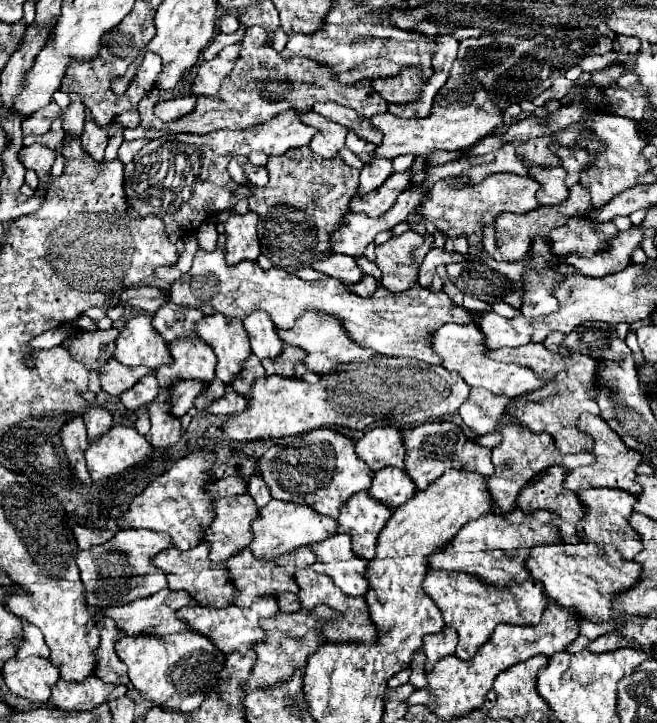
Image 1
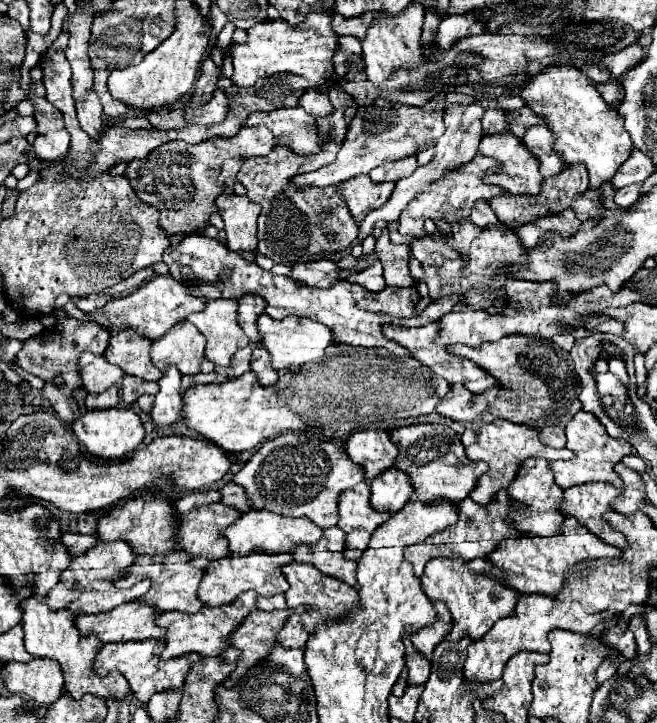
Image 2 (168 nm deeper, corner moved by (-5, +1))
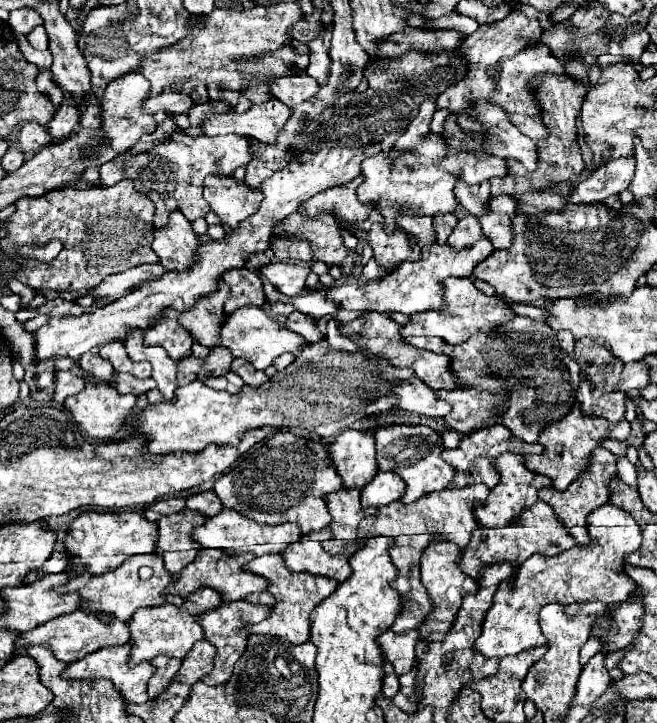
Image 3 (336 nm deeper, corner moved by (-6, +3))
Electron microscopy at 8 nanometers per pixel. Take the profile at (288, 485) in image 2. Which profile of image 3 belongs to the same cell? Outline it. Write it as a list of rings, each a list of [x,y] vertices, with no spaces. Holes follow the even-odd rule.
[[[277,432],[261,442],[261,446],[251,448],[245,456],[247,458],[241,458],[237,466],[225,472],[213,486],[213,492],[225,508],[237,510],[259,524],[275,526],[293,522],[299,526],[301,534],[329,526],[331,518],[325,510],[323,496],[343,486],[337,470],[329,466],[323,444],[293,436],[291,432]]]

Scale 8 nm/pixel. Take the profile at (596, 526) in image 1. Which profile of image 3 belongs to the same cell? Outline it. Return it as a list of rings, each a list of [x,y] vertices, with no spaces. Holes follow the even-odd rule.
[[[599,448],[593,452],[593,456],[589,458],[589,466],[577,476],[577,480],[573,480],[569,484],[569,488],[565,492],[557,492],[553,488],[543,488],[539,490],[539,498],[543,502],[547,502],[559,520],[563,520],[565,528],[569,530],[569,534],[581,544],[581,542],[587,542],[587,530],[585,530],[585,522],[587,522],[587,514],[593,512],[597,506],[603,506],[609,498],[609,492],[607,492],[607,480],[615,476],[615,456],[605,450],[605,448]]]

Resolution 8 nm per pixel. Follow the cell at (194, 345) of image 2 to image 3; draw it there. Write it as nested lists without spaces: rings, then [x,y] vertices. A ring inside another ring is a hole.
[[[165,308],[161,318],[145,330],[145,344],[163,346],[175,362],[181,360],[181,356],[191,354],[193,344],[193,336],[177,322],[177,318],[179,318],[177,310]]]

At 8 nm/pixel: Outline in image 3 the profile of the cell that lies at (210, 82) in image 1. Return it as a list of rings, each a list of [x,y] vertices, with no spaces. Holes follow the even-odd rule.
[[[165,90],[165,94],[145,100],[143,112],[155,114],[157,110],[167,110],[171,114],[181,114],[181,112],[187,112],[191,106],[193,106],[193,100],[187,94],[179,94],[179,92],[173,92],[173,90]]]

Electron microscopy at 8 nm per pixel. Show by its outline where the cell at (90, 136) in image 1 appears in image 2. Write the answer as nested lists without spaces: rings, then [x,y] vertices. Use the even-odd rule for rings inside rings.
[[[90,92],[84,100],[76,100],[76,110],[78,110],[78,120],[82,130],[98,140],[104,134],[104,118],[102,118],[102,104],[96,100],[96,94]]]

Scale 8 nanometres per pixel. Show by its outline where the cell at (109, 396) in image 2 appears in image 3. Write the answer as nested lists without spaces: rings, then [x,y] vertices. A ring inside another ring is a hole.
[[[85,352],[79,358],[79,366],[83,370],[89,370],[93,376],[101,378],[101,382],[111,382],[113,380],[113,366],[109,366],[109,362],[105,362],[99,354]]]

